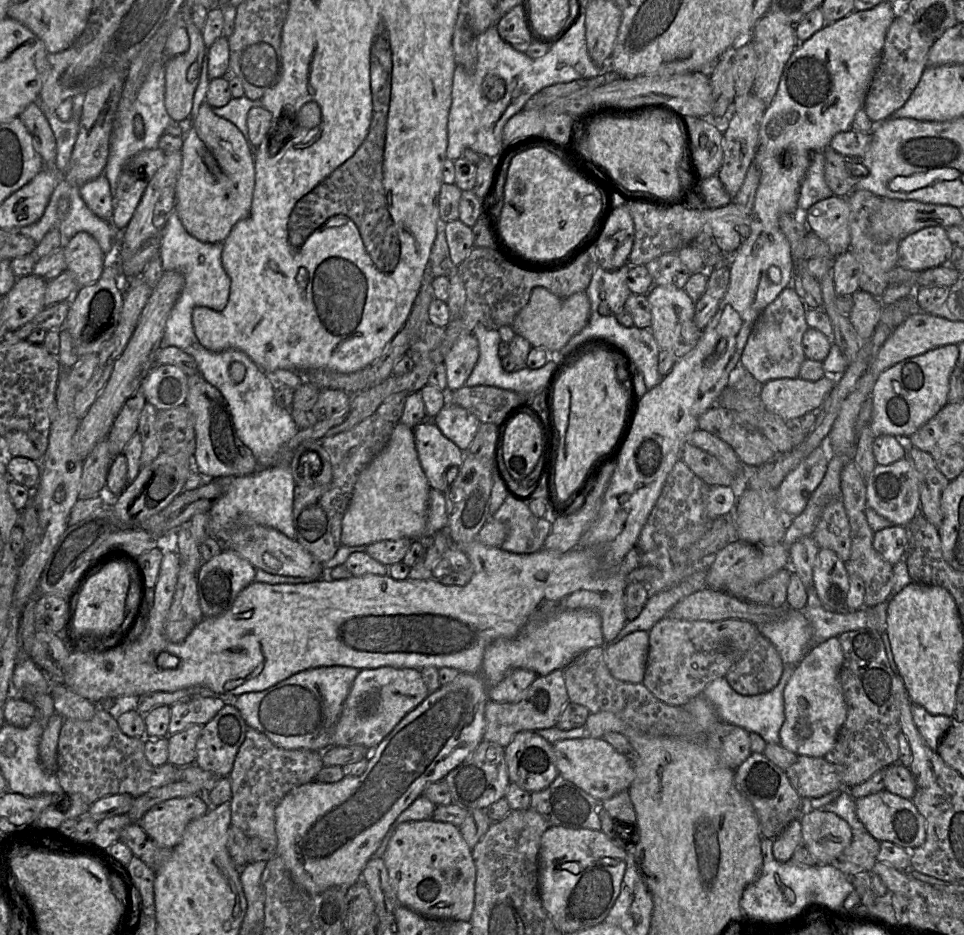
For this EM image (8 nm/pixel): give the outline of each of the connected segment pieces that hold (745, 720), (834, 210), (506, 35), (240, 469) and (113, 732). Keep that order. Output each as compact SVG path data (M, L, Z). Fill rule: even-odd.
M784 666L777 685L766 693L745 696L734 691L725 677L717 678L702 691L715 708L718 719L743 728L748 733L760 735L767 744L779 744L779 731L785 720L783 691L795 666Z
M832 195L808 209L807 227L817 234L834 256L850 247L850 206L845 196Z
M522 1L501 17L496 27L500 37L515 50L524 52L531 44L529 33L524 24Z
M199 373L188 376L188 394L184 404L190 411L196 437L193 456L195 471L206 479L239 477L259 469L252 451L237 436L228 404L221 392Z
M96 705L94 716L87 721L64 719L58 740L57 778L65 794L77 793L84 797L89 805L106 796L130 794L134 798L149 790L171 784L180 780L180 768L170 763L159 767L152 766L144 753L144 738L133 738L125 735L117 722L116 714L111 714Z

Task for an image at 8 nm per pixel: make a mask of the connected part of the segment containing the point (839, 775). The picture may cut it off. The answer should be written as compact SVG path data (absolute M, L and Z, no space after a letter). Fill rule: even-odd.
M798 756L797 761L785 771L792 787L803 799L822 797L836 790L842 791L846 788L844 772L843 766L828 762L824 757L809 756Z

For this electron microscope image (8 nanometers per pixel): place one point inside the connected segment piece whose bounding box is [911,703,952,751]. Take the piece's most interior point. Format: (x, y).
(932, 727)

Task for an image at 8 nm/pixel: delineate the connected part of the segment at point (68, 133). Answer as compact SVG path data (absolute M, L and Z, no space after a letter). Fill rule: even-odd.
M40 96L36 103L44 113L54 133L57 148L55 164L61 176L64 177L78 137L80 121L72 119L66 122L61 121L56 112L49 109Z

